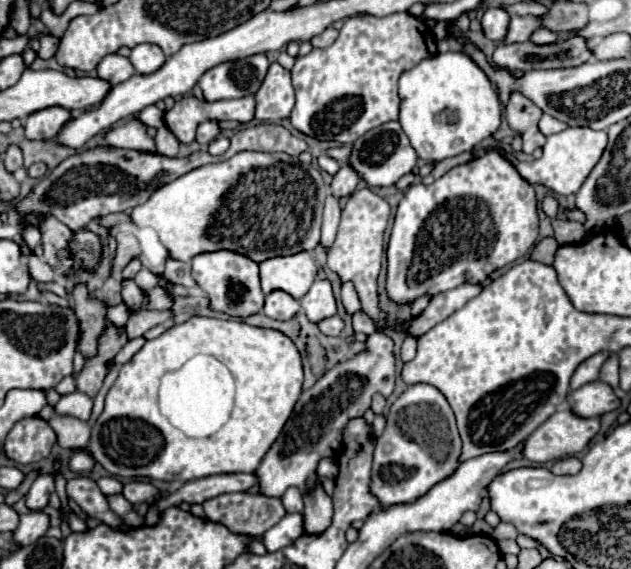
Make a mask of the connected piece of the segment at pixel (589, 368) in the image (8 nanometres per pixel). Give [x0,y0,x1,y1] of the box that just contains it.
[570,353,606,391]

